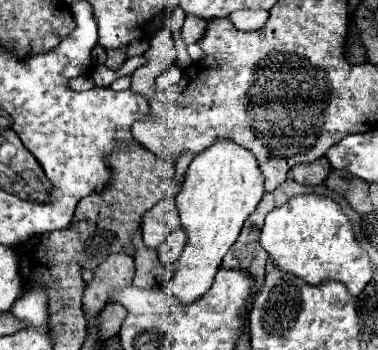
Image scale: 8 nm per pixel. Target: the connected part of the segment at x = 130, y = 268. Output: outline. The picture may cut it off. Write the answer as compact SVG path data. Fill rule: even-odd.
M115 253L109 255L97 269L93 271L93 281L85 285L83 293L83 307L87 309L85 315L89 321L107 305L109 293L115 287L125 287L133 281L135 277L135 265L133 257L125 253Z

